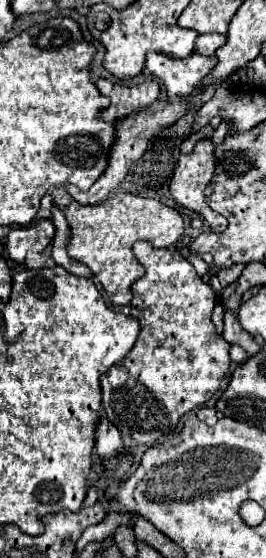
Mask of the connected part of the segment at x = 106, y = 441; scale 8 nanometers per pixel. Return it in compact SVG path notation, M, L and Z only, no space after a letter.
M100 416L100 422L96 422L96 452L100 458L112 458L122 450L120 432L108 418Z

